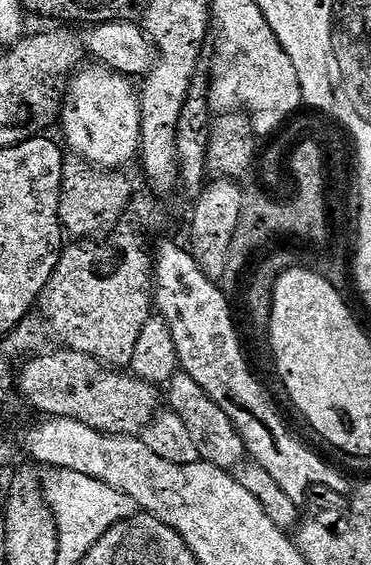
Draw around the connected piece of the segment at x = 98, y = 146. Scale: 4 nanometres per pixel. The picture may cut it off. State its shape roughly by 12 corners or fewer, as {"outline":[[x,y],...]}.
{"outline":[[75,70],[62,95],[70,149],[118,171],[140,157],[136,83]]}

